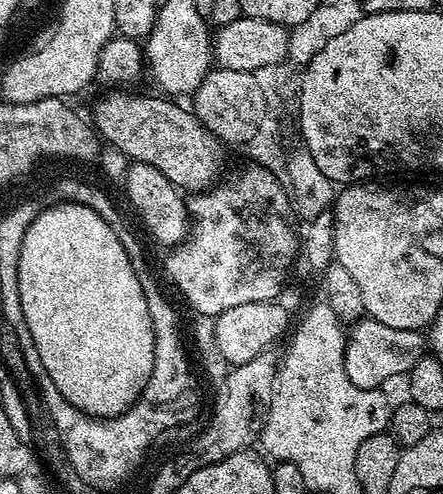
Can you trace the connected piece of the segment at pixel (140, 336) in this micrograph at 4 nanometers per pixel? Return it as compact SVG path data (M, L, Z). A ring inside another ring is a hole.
M60 201L57 207L45 206L39 217L30 225L30 229L26 229L26 237L22 241L20 250L18 285L20 286L22 313L26 325L30 329L34 349L38 353L50 381L54 381L54 385L58 385L58 393L62 393L62 397L66 397L66 401L70 401L70 405L74 405L79 411L98 418L113 418L134 406L145 394L148 378L154 369L154 333L150 325L148 302L142 293L142 285L136 276L136 268L130 261L126 249L122 249L122 241L118 241L114 229L110 229L110 225L106 225L106 221L102 221L102 217L98 217L98 213L94 213L94 209L90 209L86 205Z

